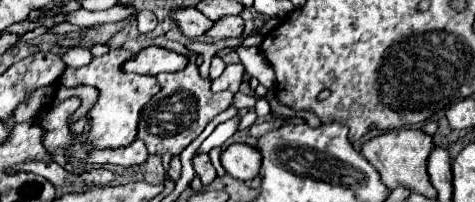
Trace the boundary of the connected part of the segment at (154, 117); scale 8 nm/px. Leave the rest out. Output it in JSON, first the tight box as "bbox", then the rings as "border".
{"bbox":[137,64,233,154],"border":[[[187,64],[187,68],[181,72],[159,74],[157,80],[163,84],[163,88],[159,96],[155,96],[155,100],[143,108],[137,134],[137,138],[145,142],[149,154],[181,154],[203,132],[211,118],[233,104],[233,92],[213,92],[211,80],[203,80],[195,64]]]}

